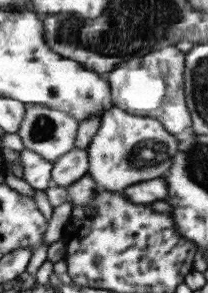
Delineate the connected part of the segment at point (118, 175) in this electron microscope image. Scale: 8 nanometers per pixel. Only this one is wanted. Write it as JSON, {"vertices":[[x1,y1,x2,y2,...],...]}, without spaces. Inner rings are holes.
{"vertices":[[112,106,103,113,100,130,88,146,90,153,90,176,97,184,97,190,124,191,142,181,167,177,178,154,180,141,166,129,158,118,134,116]]}

